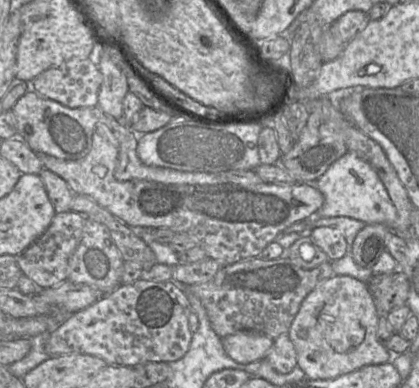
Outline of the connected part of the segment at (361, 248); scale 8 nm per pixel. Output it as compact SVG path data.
M366 224L356 235L351 255L355 263L363 268L372 268L386 250L386 236L392 231L384 224Z

